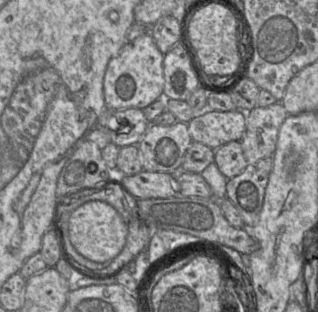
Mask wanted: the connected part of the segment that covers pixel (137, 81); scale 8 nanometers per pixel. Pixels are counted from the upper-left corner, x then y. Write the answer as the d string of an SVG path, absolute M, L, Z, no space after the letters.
M147 32L127 41L109 61L104 76L104 99L107 108L120 110L144 109L161 97L164 97L164 54Z

